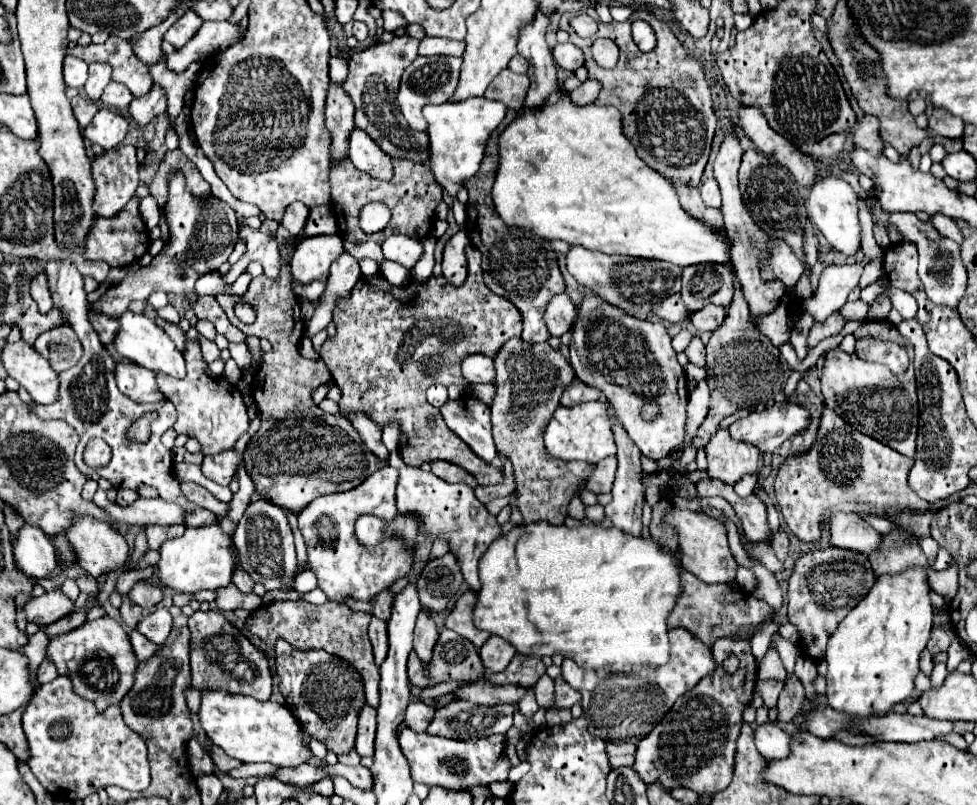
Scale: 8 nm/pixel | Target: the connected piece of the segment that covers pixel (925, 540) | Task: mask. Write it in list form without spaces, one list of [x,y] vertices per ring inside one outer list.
[[[931,536],[929,537],[920,537],[918,539],[918,544],[921,550],[925,553],[926,557],[928,558],[928,562],[932,562],[935,560],[935,556],[939,550],[939,545]]]

